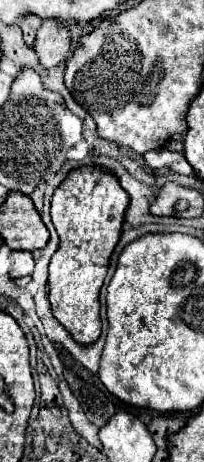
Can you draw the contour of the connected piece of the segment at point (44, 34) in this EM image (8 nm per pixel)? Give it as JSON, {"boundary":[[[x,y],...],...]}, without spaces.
{"boundary":[[[43,21],[41,29],[37,31],[35,45],[39,63],[45,69],[53,69],[59,63],[65,63],[71,55],[71,35],[69,29],[57,21]]]}

